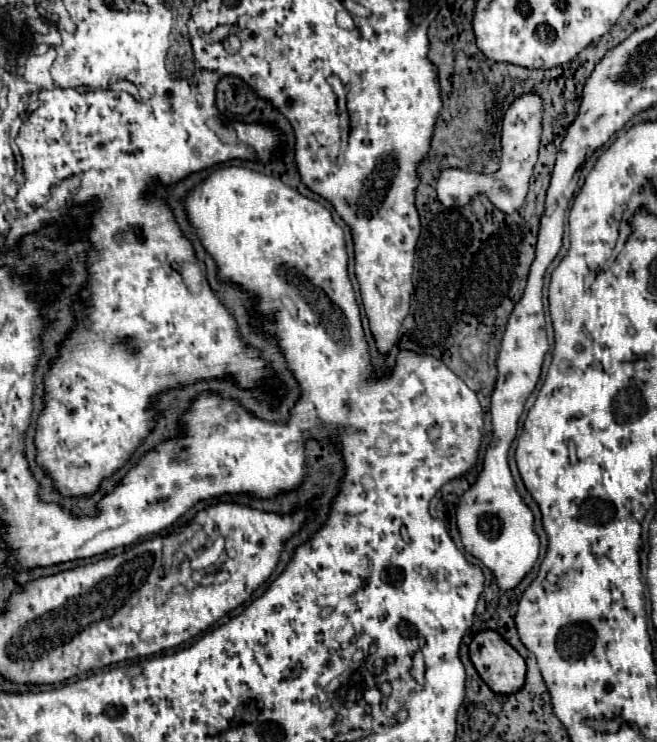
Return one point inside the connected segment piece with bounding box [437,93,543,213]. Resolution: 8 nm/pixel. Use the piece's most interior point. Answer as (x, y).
(506, 188)

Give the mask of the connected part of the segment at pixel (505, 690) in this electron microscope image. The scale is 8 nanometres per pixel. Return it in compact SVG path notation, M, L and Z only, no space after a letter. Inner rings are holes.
M481 631L469 645L471 661L481 679L501 695L517 693L525 683L525 659L497 633Z

